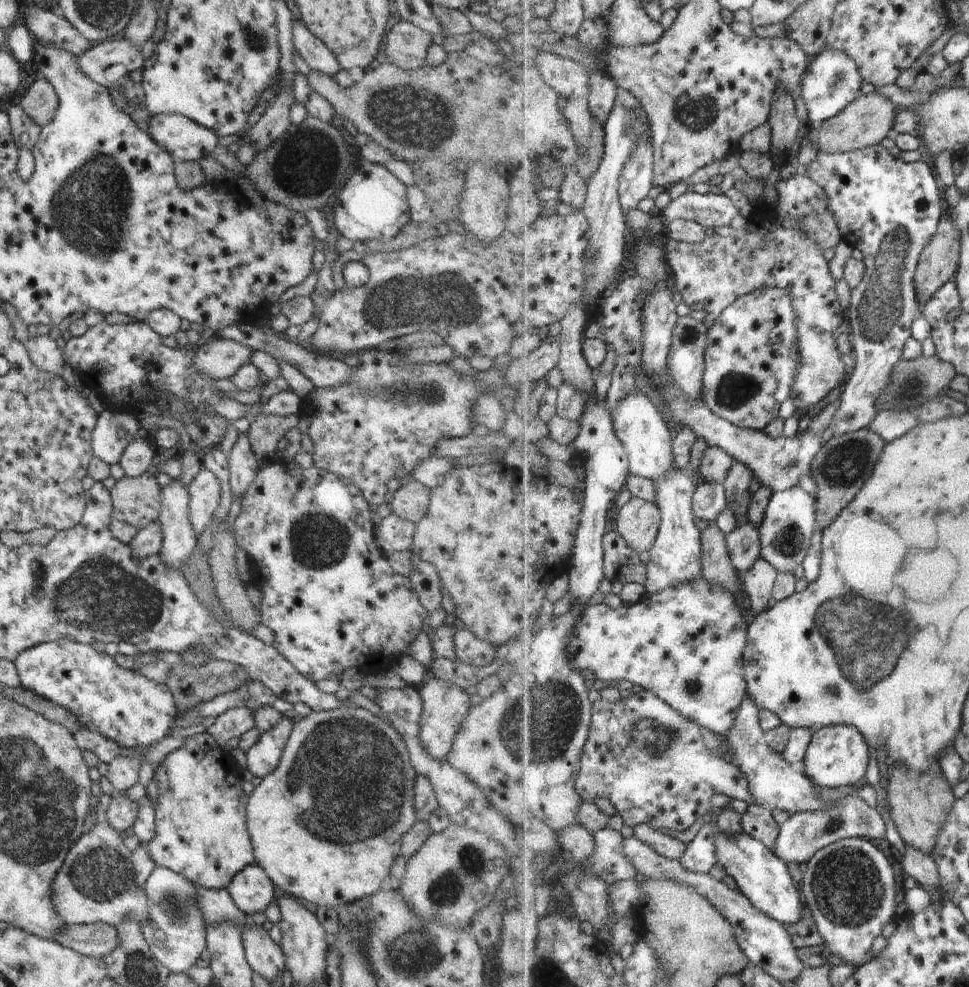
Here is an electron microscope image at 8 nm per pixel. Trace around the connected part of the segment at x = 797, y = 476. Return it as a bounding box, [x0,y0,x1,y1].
[635,363,825,494]

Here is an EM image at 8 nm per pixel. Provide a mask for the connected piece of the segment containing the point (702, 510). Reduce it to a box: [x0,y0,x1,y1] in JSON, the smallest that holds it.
[692,481,729,524]

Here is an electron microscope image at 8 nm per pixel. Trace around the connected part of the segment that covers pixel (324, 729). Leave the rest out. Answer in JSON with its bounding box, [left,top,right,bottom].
[246,706,418,909]

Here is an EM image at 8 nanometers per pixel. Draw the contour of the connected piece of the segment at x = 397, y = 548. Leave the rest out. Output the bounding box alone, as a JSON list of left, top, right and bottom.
[374,515,416,556]

